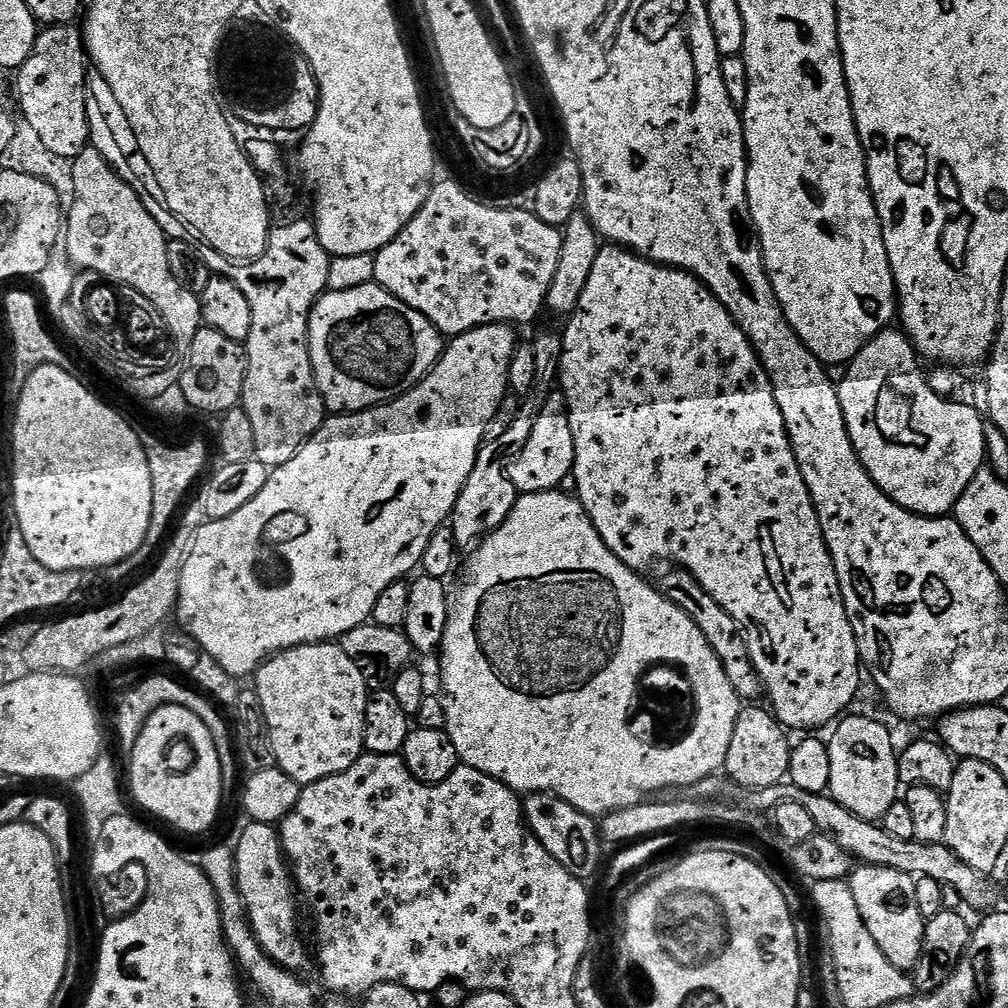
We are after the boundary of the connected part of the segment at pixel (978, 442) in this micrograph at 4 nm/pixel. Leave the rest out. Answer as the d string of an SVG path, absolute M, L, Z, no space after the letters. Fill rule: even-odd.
M885 330L879 332L879 334L851 360L847 365L848 373L846 374L846 382L842 382L838 386L840 405L842 406L842 414L844 415L846 426L848 427L848 433L850 434L850 442L858 454L862 466L870 474L872 481L875 482L894 503L905 508L907 512L915 512L917 516L948 516L949 513L955 509L958 498L962 498L962 490L966 490L966 486L970 486L974 474L978 474L978 470L985 467L984 425L986 420L981 413L980 417L970 405L955 404L955 399L938 395L932 388L926 372L924 376L923 370L920 369L922 360L916 349L913 348L911 340L904 335L903 331L892 331L893 330Z

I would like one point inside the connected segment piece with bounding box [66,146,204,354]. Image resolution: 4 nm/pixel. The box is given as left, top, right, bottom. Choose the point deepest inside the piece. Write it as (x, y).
(109, 232)

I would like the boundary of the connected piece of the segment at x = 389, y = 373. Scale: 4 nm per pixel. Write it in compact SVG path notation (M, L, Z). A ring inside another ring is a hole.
M371 282L353 289L338 290L337 292L328 290L324 295L316 299L316 304L312 308L312 313L308 319L308 341L310 342L310 362L314 366L314 378L318 390L324 399L325 409L332 414L347 414L349 412L365 412L367 408L376 408L380 404L386 404L390 400L396 400L402 394L406 394L425 374L427 374L440 360L442 351L442 334L430 323L425 316L418 314L406 302L402 302L394 294L390 294L379 284Z

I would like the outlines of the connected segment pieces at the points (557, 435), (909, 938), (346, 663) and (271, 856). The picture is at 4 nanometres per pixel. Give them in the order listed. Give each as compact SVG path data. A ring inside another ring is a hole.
M553 394L542 406L542 414L538 414L538 422L534 424L534 434L530 434L530 442L513 460L508 468L508 476L514 482L517 493L550 492L561 487L565 479L571 477L574 466L574 434L570 430L568 407L563 395Z
M873 864L857 867L848 880L854 902L858 902L858 914L862 914L866 930L870 930L870 938L878 942L878 950L886 954L893 966L906 973L911 973L920 960L926 923L922 918L922 910L918 910L916 881L917 877L902 874L902 870Z
M321 642L318 644L303 644L297 648L287 648L285 652L277 652L275 656L264 661L254 673L256 680L256 696L260 699L259 711L264 713L264 723L268 725L268 740L272 743L272 753L276 759L276 767L281 768L286 775L294 778L301 786L317 784L322 778L330 778L334 774L342 774L342 770L350 770L354 762L365 751L364 727L366 726L366 706L370 695L370 680L365 676L364 669L357 666L354 658L340 649L339 643Z
M245 823L240 841L235 841L236 877L242 894L244 908L248 911L248 923L252 925L258 942L265 954L289 970L301 970L310 960L310 952L304 949L300 937L300 920L296 917L298 893L294 887L291 871L280 845L279 831L271 824Z

